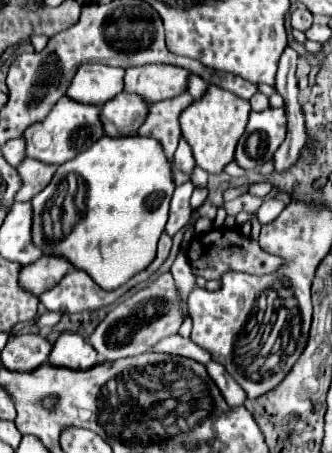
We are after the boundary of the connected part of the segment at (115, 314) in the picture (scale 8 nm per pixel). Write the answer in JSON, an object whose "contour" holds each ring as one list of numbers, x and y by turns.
{"contour":[[161,274,147,288,139,290,135,296,127,298,119,306,115,306,89,336,91,346,97,350,103,360,117,360,127,356,137,356,143,352,151,352,151,348,163,338,177,334,181,326,181,308,177,306,179,298,175,292,175,282,171,274]]}

